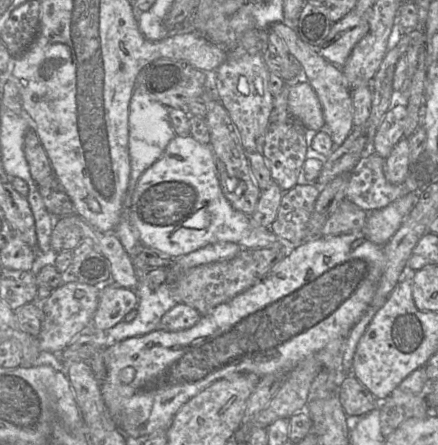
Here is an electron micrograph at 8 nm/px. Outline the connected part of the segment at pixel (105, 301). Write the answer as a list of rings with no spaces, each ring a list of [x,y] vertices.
[[[115,284],[100,286],[99,302],[91,327],[99,332],[107,332],[123,321],[125,316],[136,309],[138,295],[135,290]]]

